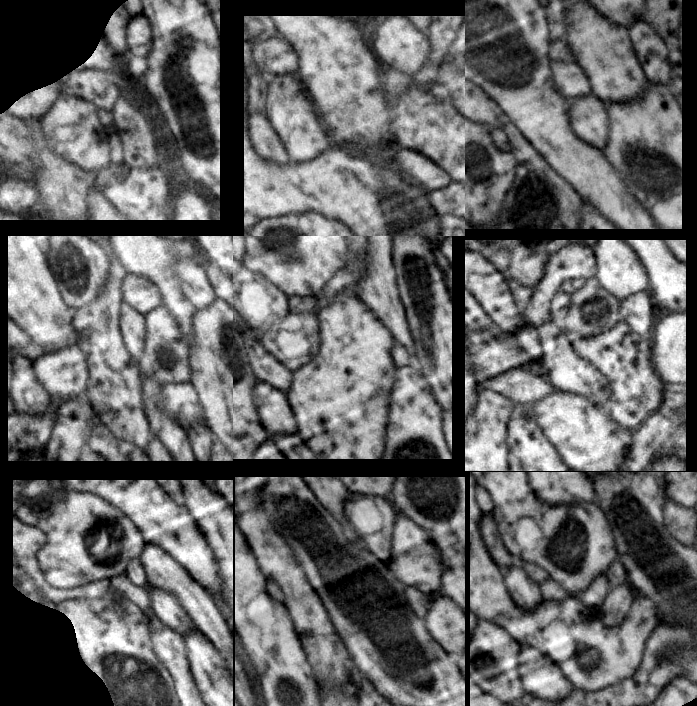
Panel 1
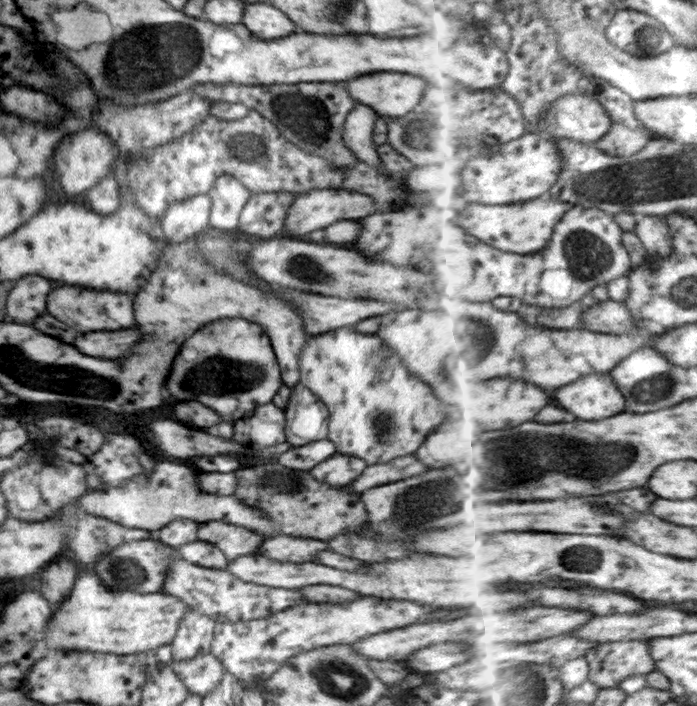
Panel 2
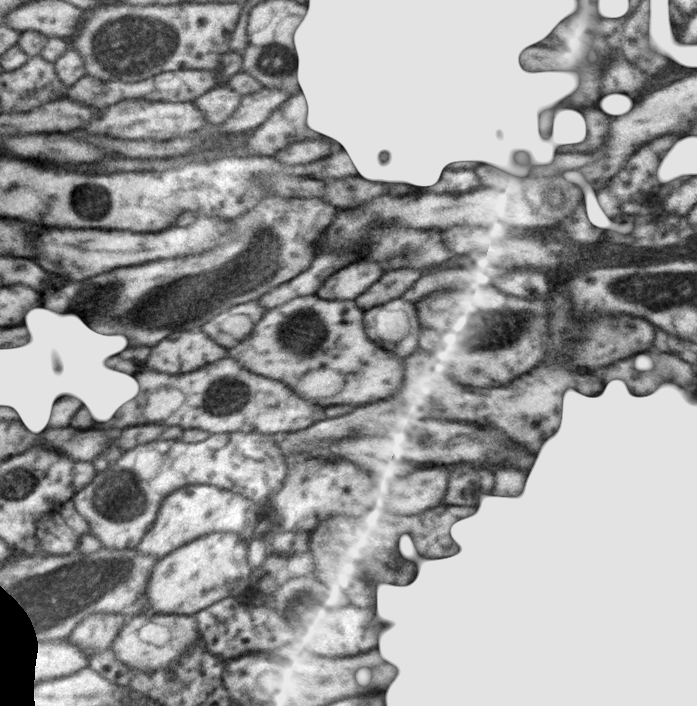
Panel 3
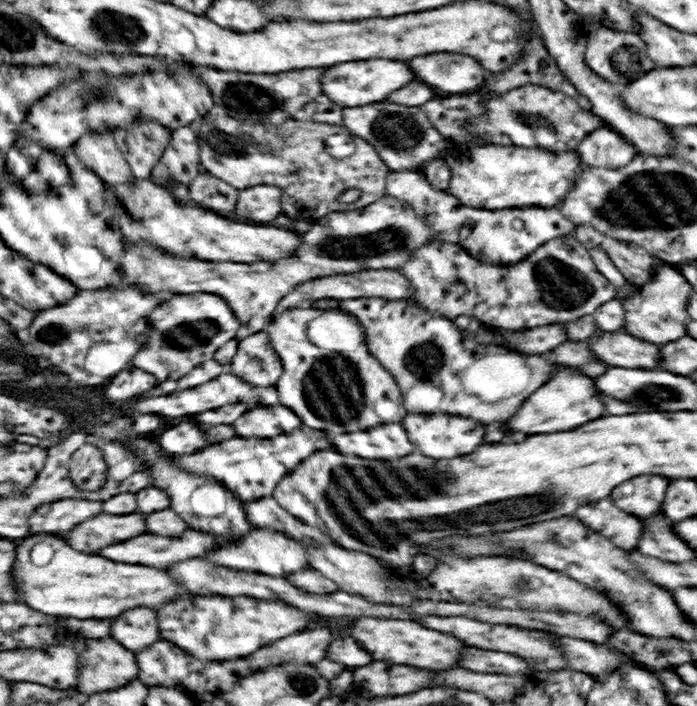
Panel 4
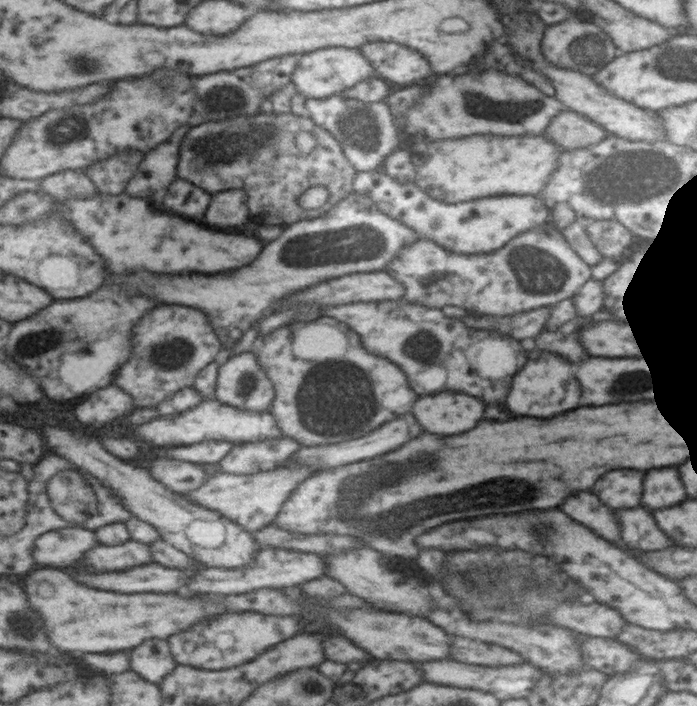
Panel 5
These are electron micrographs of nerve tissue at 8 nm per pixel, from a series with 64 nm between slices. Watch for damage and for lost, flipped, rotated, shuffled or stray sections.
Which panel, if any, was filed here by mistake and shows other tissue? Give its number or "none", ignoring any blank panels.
none

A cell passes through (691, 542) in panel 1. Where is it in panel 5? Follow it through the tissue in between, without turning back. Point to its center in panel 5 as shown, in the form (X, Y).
(572, 132)

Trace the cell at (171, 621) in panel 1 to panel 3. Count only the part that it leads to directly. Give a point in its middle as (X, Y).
(219, 103)

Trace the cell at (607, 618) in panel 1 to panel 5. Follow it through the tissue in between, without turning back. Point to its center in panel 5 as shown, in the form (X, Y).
(608, 236)

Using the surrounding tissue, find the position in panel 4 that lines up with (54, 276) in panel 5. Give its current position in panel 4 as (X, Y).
(79, 265)

